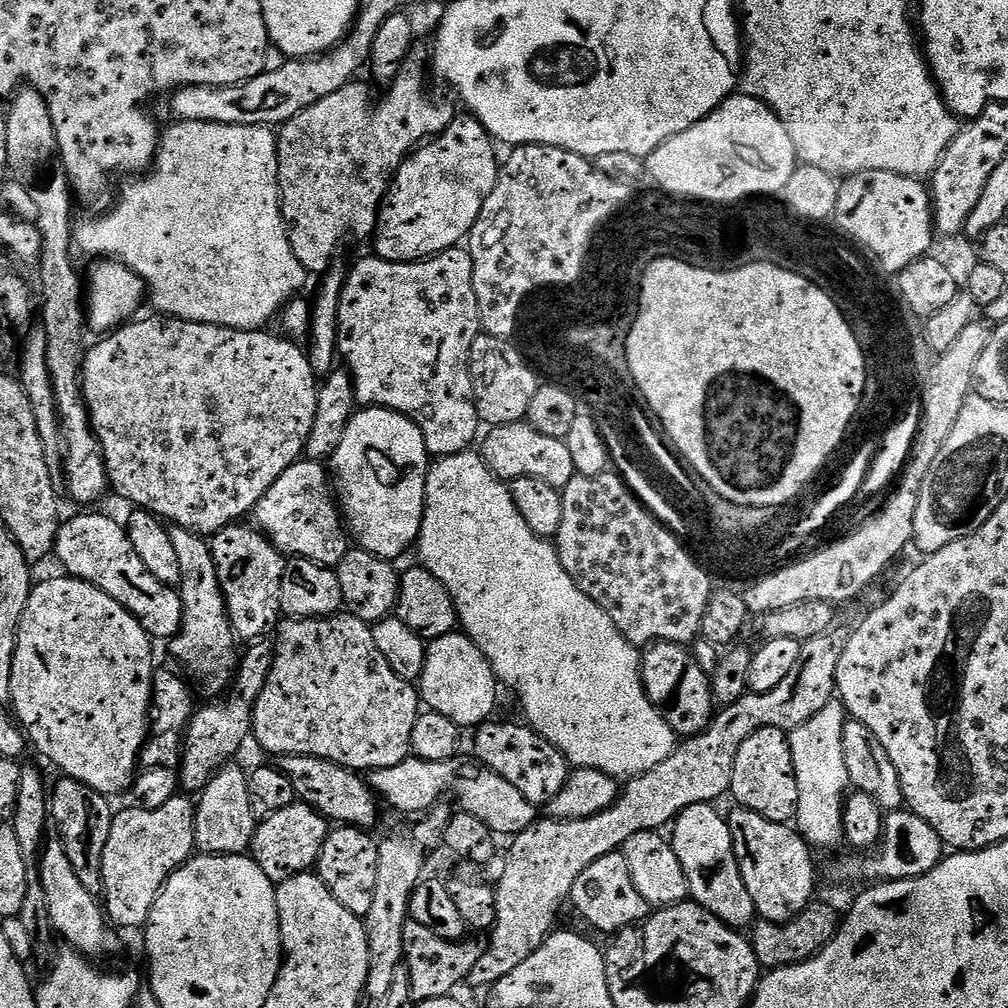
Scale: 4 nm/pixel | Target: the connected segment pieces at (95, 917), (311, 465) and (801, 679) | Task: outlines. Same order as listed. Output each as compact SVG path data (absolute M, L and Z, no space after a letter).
M45 843L42 855L39 857L39 860L41 859L40 878L44 884L44 898L50 908L49 919L53 929L59 935L61 932L72 943L69 945L73 949L84 953L89 958L114 955L120 948L120 940L116 937L117 929L110 923L101 901L93 892L86 890L82 882L78 882L72 857L68 855L63 843L55 843Z
M299 460L291 464L256 504L255 516L257 527L288 558L335 566L350 551L350 536L332 478L329 469L321 461Z
M825 634L823 636L816 636L812 640L803 641L802 647L800 649L800 664L794 669L790 670L790 674L786 674L786 678L782 680L782 686L778 686L774 690L769 692L753 692L749 691L747 694L740 697L739 700L736 700L734 703L727 706L721 707L719 709L718 715L713 719L712 723L708 725L708 729L705 732L700 733L699 736L689 736L683 742L677 743L675 752L670 754L670 758L666 758L666 762L662 762L658 766L654 766L654 770L649 772L643 772L640 776L633 776L627 781L628 784L623 785L622 791L619 793L619 796L616 799L616 802L611 805L611 807L606 810L602 810L598 814L594 814L590 818L582 818L581 820L557 820L555 818L544 818L537 819L536 823L531 824L526 830L517 832L514 839L511 841L512 849L508 852L508 861L504 864L504 873L500 876L500 881L495 881L494 887L496 890L496 909L498 910L498 918L496 919L496 924L490 930L490 935L487 937L488 940L488 949L481 951L477 958L477 961L474 964L474 968L470 970L468 975L467 983L469 985L473 984L476 988L484 988L483 990L491 989L492 985L496 984L502 978L506 978L506 974L514 974L514 969L517 966L522 966L522 962L526 962L526 958L530 958L530 954L534 954L534 950L538 950L538 946L542 946L542 942L546 942L546 938L551 936L554 931L554 925L552 923L556 920L556 915L560 912L560 907L563 904L566 904L566 901L571 897L572 887L574 882L578 882L578 878L582 874L582 870L586 870L586 866L590 866L594 862L598 862L598 858L602 858L606 854L611 852L618 852L623 849L624 843L627 842L630 838L634 838L634 834L639 832L655 832L657 830L663 829L663 824L665 826L671 825L675 821L676 817L680 813L685 812L690 806L695 804L712 804L716 802L716 799L719 798L723 792L727 793L732 787L732 775L734 774L734 758L738 758L738 750L742 746L742 742L746 742L746 738L750 738L750 734L754 734L760 728L783 728L785 730L791 730L802 726L806 722L810 722L810 718L814 718L816 714L827 704L830 703L832 699L837 695L836 690L836 675L838 674L838 662L842 658L842 650L844 649L843 643L831 640L831 635Z

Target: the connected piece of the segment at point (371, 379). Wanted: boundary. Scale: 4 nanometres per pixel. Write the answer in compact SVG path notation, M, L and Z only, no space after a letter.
M457 246L441 252L439 256L427 260L417 260L411 264L395 264L392 260L381 260L375 254L369 254L365 260L360 260L356 265L352 264L345 282L344 293L341 296L340 325L339 325L339 355L348 365L355 384L356 399L361 405L373 408L388 408L392 412L401 412L409 416L412 421L424 432L424 438L428 442L429 453L433 457L457 456L460 452L469 451L472 443L481 435L482 421L476 409L476 391L472 381L472 343L481 335L482 321L480 318L480 303L476 301L474 288L474 262L471 251L467 247Z

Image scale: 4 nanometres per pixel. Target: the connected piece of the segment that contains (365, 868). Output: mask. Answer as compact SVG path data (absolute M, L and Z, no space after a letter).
M336 826L328 833L328 838L320 851L318 861L318 875L322 883L328 885L328 889L350 910L355 916L361 918L368 915L370 906L374 906L374 894L376 879L378 878L378 866L380 858L380 846L377 837L372 837L371 831L351 826Z

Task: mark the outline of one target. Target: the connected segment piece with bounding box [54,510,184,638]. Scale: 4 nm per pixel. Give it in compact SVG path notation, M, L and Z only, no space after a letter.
M84 510L81 516L72 516L63 521L60 526L60 533L56 536L56 546L54 549L55 559L60 559L60 564L69 577L77 580L85 580L88 584L93 584L98 590L110 594L114 602L118 602L129 612L131 616L140 621L140 625L147 630L149 636L159 638L171 638L179 636L184 627L184 604L180 601L180 593L175 587L158 582L150 570L146 570L146 562L138 558L138 550L134 548L128 537L127 527L116 520L111 520L108 516L103 516L96 510Z

